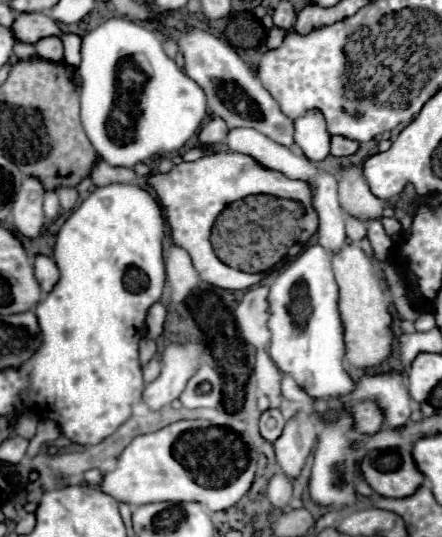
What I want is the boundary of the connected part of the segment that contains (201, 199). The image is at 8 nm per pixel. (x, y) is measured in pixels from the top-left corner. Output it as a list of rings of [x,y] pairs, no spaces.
[[[214,152],[202,156],[194,162],[182,162],[172,166],[168,174],[154,174],[150,178],[150,186],[156,190],[160,204],[166,210],[166,220],[172,228],[172,238],[176,244],[186,248],[192,256],[200,278],[228,290],[248,290],[250,286],[258,284],[264,274],[238,274],[238,270],[230,270],[230,266],[222,266],[218,258],[214,258],[214,250],[210,250],[210,226],[214,218],[234,200],[242,200],[250,194],[272,194],[278,198],[290,198],[302,202],[306,206],[306,214],[302,218],[303,230],[298,237],[298,242],[307,243],[318,230],[316,210],[312,206],[314,188],[306,180],[292,180],[278,170],[270,170],[262,166],[248,154],[238,152]]]

